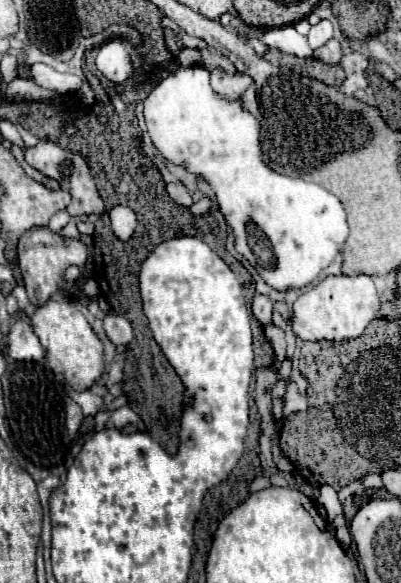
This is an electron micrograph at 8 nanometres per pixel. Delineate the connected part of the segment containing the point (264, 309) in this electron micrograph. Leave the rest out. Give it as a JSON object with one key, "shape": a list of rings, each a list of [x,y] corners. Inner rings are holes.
{"shape":[[[256,295],[252,301],[252,313],[262,327],[272,323],[272,301],[266,295]]]}

